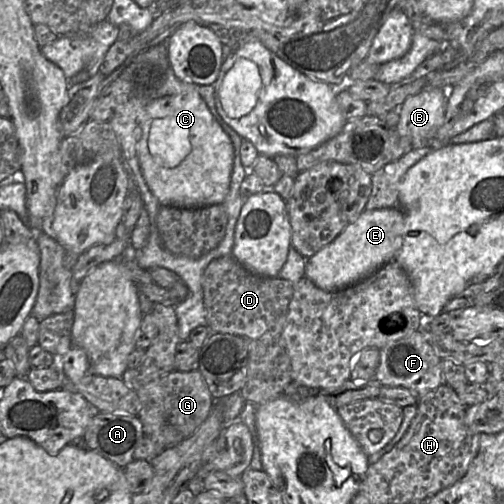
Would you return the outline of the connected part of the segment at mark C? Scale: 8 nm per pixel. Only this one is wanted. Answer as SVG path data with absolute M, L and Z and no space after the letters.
M197 92L148 99L139 115L140 135L136 154L144 180L160 205L195 209L222 204L229 192L234 149L229 136L217 123Z

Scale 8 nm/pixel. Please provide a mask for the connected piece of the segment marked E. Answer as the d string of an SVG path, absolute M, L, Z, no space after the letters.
M399 207L365 209L331 243L306 258L305 276L326 291L340 290L359 282L395 260L403 244L404 227L404 215Z

